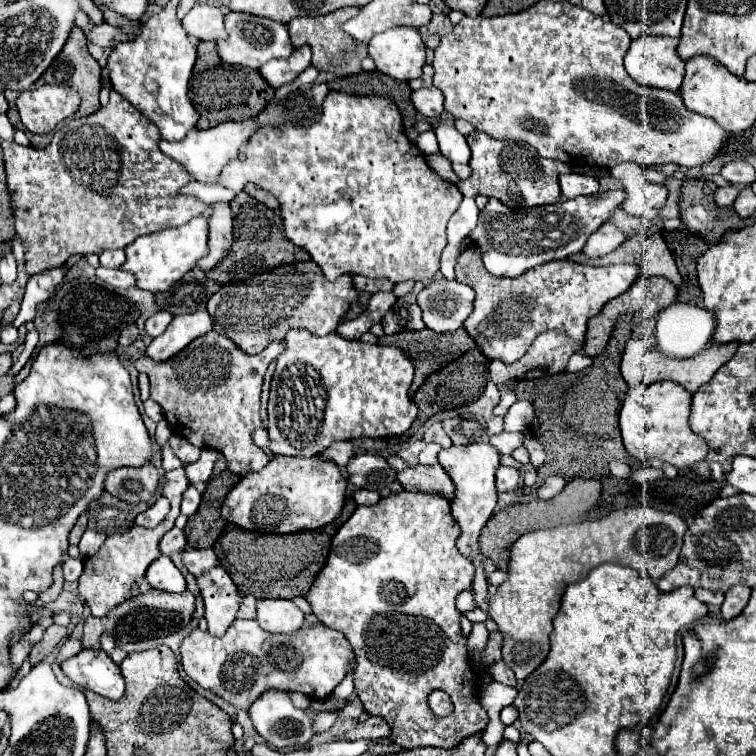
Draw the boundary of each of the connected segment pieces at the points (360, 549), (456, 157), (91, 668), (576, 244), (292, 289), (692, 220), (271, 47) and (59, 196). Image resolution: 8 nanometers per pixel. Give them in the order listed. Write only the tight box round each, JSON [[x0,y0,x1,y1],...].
[[305,492,489,748],[435,124,471,164],[61,650,125,702],[469,190,625,278],[207,260,359,354],[679,178,751,244],[217,12,293,68],[1,90,207,274]]

